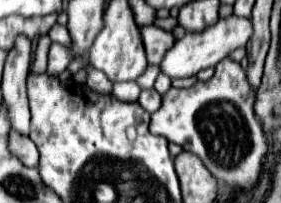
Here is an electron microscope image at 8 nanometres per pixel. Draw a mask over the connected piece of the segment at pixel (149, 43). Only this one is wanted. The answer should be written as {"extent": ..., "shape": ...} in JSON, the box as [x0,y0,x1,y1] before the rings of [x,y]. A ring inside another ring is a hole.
{"extent":[139,25,175,65],"shape":[[[145,25],[139,29],[141,29],[145,53],[147,53],[147,63],[159,65],[159,59],[163,59],[163,51],[167,51],[167,47],[171,47],[171,43],[175,43],[173,35],[165,29],[159,29],[153,25]]]}

